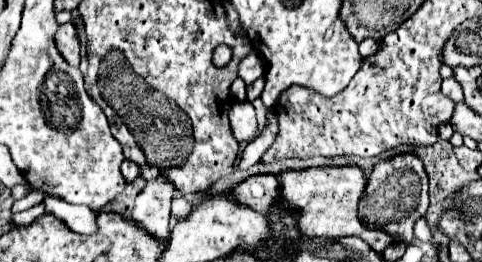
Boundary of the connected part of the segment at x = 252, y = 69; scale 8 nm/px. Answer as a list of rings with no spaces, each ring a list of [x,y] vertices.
[[[252,52],[252,54],[248,56],[248,60],[242,60],[238,72],[240,72],[240,78],[244,78],[246,84],[252,84],[254,80],[262,78],[262,76],[266,74],[266,70],[268,70],[266,60],[264,60],[260,54]]]

